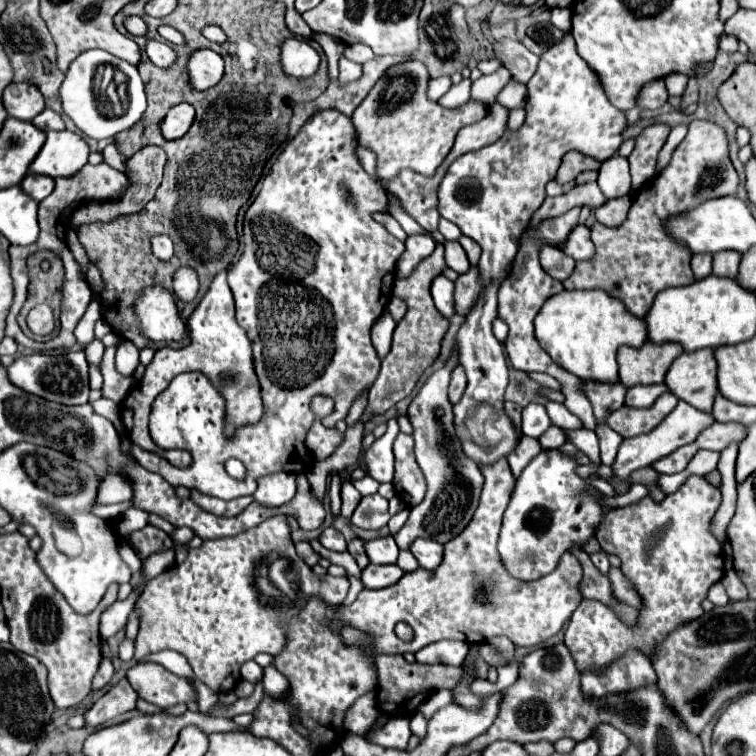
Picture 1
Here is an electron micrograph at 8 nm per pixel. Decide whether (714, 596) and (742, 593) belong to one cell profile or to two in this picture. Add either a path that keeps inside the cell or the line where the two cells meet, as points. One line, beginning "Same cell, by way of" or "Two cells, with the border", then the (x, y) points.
Two cells, with the border (720, 582), (725, 587), (725, 590), (727, 591), (727, 594), (729, 595), (729, 598), (732, 601)

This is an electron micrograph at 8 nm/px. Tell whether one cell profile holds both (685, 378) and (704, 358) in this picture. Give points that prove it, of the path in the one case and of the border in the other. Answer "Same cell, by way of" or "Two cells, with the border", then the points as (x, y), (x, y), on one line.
Same cell, by way of (686, 361)

